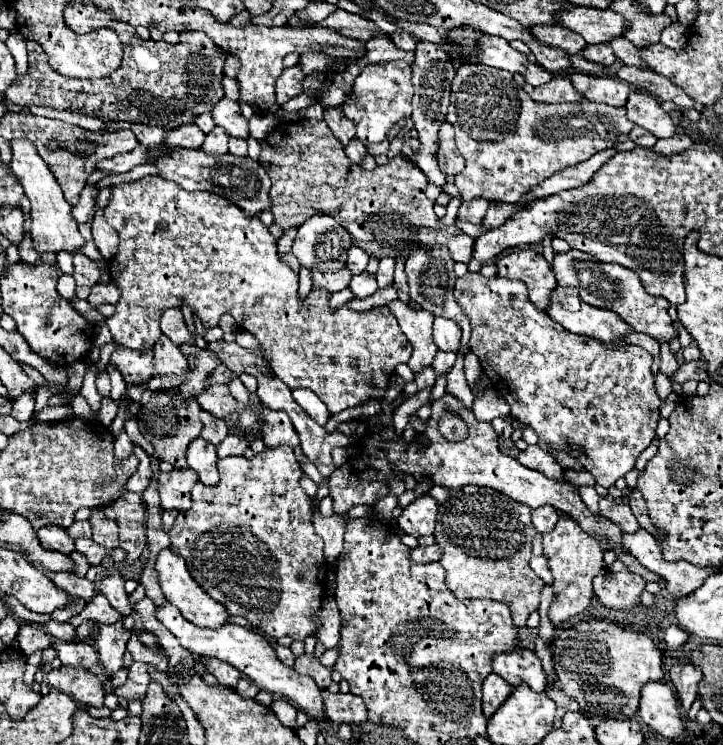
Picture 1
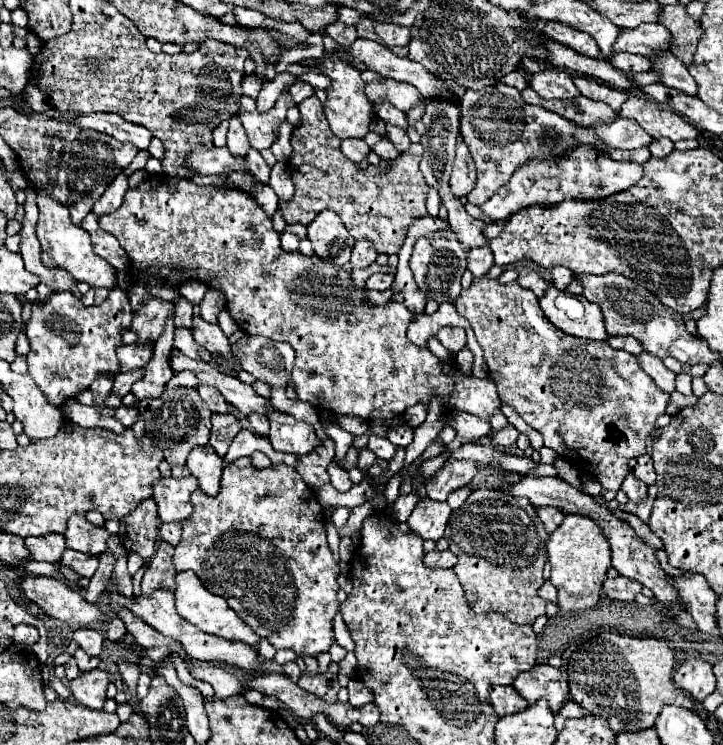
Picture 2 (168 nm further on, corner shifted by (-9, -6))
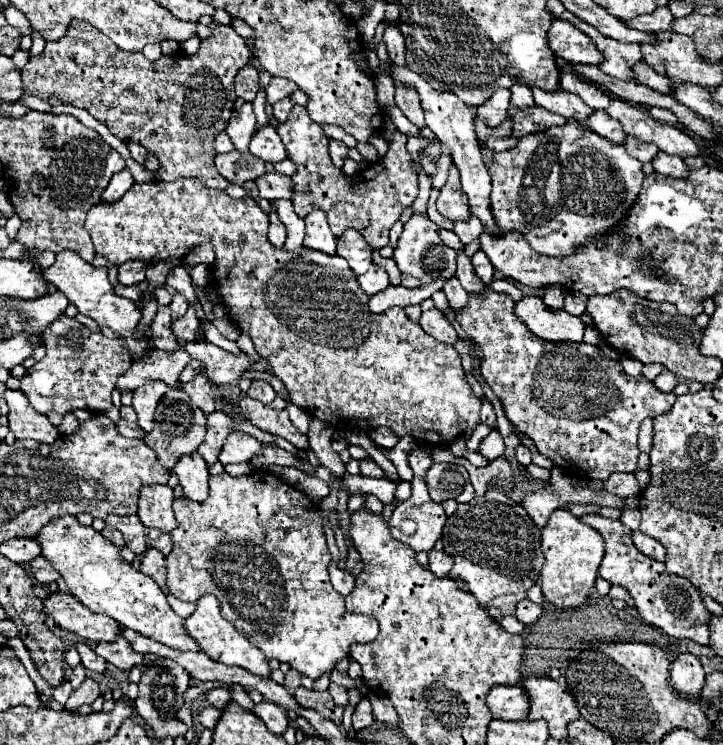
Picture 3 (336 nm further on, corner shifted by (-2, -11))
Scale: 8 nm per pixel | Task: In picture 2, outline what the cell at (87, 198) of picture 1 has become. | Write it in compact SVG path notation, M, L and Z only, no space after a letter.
M118 174L118 176L114 178L114 182L106 188L106 192L104 192L104 194L98 198L98 202L94 204L92 214L100 218L102 214L110 214L110 212L118 210L118 206L122 204L122 198L124 198L124 194L126 194L126 190L128 190L128 176Z

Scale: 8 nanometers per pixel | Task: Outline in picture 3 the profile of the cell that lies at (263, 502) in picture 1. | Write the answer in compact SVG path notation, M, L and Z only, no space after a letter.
M253 471L241 477L231 477L227 473L221 475L211 475L209 477L209 497L203 503L195 503L191 499L177 499L173 503L173 513L177 519L177 527L169 533L171 541L173 541L173 551L165 557L167 561L167 585L173 597L181 599L181 601L197 601L203 595L211 593L219 599L221 605L221 615L235 625L235 629L245 635L255 647L259 647L269 659L277 659L283 663L289 663L293 669L297 669L301 675L311 677L313 681L319 679L323 673L331 673L335 669L335 665L349 657L349 649L353 643L371 643L377 639L379 635L379 623L369 617L369 615L359 615L359 613L349 613L345 609L345 599L333 589L331 581L329 581L329 565L331 565L331 555L327 549L327 539L325 539L325 529L323 529L323 515L321 509L299 489L295 489L293 485L281 481L279 477L271 475L269 471Z

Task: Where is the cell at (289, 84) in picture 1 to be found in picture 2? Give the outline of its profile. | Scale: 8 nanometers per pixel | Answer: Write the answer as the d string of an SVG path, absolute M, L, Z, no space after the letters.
M284 90L280 94L280 98L276 100L276 106L270 112L264 112L264 114L260 114L260 112L250 114L244 110L238 112L238 118L248 134L252 148L256 148L256 150L270 148L270 144L276 138L276 128L286 120L286 112L288 112L290 104L294 104L292 94L290 94L290 90Z

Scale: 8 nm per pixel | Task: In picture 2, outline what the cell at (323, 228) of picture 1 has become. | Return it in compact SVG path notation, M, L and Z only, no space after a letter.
M322 210L314 222L308 226L308 240L318 258L330 260L334 266L346 266L350 262L350 250L354 248L354 238L342 224L340 216L332 210Z

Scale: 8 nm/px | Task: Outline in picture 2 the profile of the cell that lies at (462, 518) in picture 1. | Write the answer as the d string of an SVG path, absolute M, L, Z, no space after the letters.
M480 488L474 490L466 502L452 512L444 538L450 544L450 552L458 556L458 564L454 572L464 588L466 600L474 612L496 610L506 614L512 622L518 624L534 624L534 620L546 614L546 602L538 596L538 588L544 584L542 570L546 564L546 530L530 502L526 498L514 498L506 492Z

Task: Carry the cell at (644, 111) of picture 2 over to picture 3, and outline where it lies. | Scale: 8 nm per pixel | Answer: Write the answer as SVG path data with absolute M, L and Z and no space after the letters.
M613 99L609 109L605 109L613 119L621 121L627 135L637 137L645 143L655 143L661 151L677 157L693 157L699 155L697 143L681 129L671 127L667 123L659 123L647 115L647 111L641 111L639 107L633 107L627 101Z

